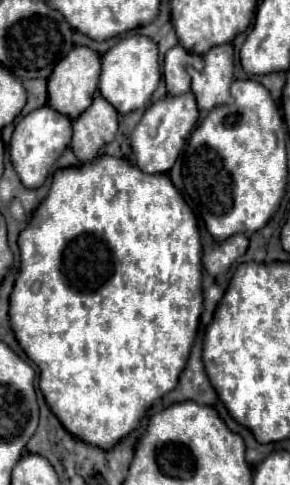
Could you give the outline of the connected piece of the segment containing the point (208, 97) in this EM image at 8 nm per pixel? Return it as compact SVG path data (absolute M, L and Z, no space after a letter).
M213 46L205 56L205 68L193 72L191 92L197 94L199 108L211 110L229 102L229 86L233 82L233 46Z

